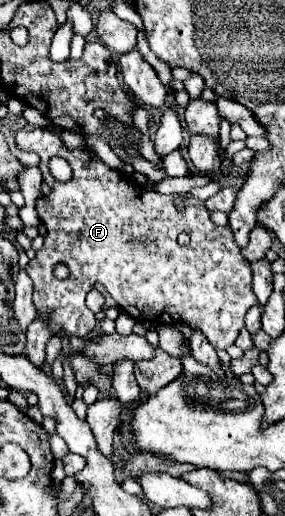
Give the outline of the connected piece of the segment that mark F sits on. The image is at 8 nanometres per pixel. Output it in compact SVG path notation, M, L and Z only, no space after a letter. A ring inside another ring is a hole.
M36 128L32 132L18 130L16 146L24 152L36 152L40 156L38 168L42 170L44 182L52 188L48 196L36 200L36 210L42 224L46 226L46 236L44 236L44 246L36 252L36 256L26 266L26 272L34 284L32 300L36 306L36 314L42 316L42 320L46 320L52 336L58 336L58 338L90 336L96 324L96 318L86 308L84 298L96 284L102 284L116 300L116 304L124 312L128 312L134 320L150 322L150 324L180 322L180 324L196 326L204 332L204 336L210 340L210 344L216 350L226 350L230 344L234 344L238 332L244 328L244 316L248 308L258 302L252 290L250 262L242 260L242 252L234 242L232 230L228 226L214 224L206 212L206 206L196 196L192 194L164 196L156 190L148 190L132 182L134 178L126 176L124 172L108 168L94 150L90 152L86 146L76 150L66 148L62 138L46 128ZM52 156L62 156L70 162L74 170L70 182L56 182L50 176L48 160ZM174 198L180 198L184 202L184 210L176 206ZM180 232L186 232L190 236L188 246L178 244ZM58 264L64 264L70 270L68 278L58 280L54 276L54 268Z

